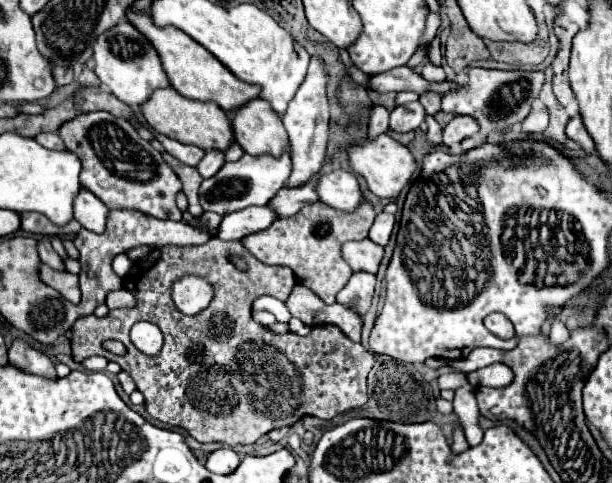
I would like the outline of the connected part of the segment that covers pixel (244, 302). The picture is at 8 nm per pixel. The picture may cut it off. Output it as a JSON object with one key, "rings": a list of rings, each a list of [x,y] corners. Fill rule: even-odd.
{"rings":[[[213,238],[213,240],[209,240],[209,242],[203,244],[203,246],[161,246],[161,248],[155,248],[155,250],[149,254],[147,260],[137,260],[137,262],[133,262],[133,268],[131,268],[129,274],[123,278],[123,282],[125,282],[125,288],[127,288],[129,292],[133,292],[137,304],[135,304],[133,308],[111,310],[111,312],[109,312],[105,318],[101,318],[101,320],[99,320],[97,316],[93,316],[93,314],[91,314],[91,316],[85,316],[85,318],[79,318],[79,320],[75,322],[75,326],[73,326],[73,338],[71,338],[73,360],[75,360],[75,362],[83,362],[85,358],[97,354],[97,356],[105,356],[107,360],[119,362],[121,368],[135,380],[137,390],[145,396],[145,408],[147,408],[147,412],[151,414],[151,418],[161,420],[161,422],[171,424],[171,426],[181,426],[181,428],[185,428],[185,430],[187,430],[195,440],[199,440],[199,442],[219,442],[219,444],[225,444],[225,446],[253,444],[253,442],[259,440],[263,434],[267,434],[267,432],[271,432],[271,430],[275,430],[275,428],[293,426],[299,418],[303,418],[303,416],[307,416],[307,414],[309,414],[309,416],[323,418],[323,420],[331,420],[331,418],[335,418],[337,414],[341,414],[341,412],[345,412],[345,410],[351,410],[351,408],[359,408],[359,406],[363,406],[363,404],[367,402],[367,386],[365,386],[367,382],[365,382],[365,380],[367,380],[367,374],[369,374],[369,370],[371,370],[371,366],[373,366],[373,352],[369,352],[369,350],[365,350],[361,344],[349,340],[337,326],[327,324],[327,326],[313,328],[313,332],[309,332],[307,336],[297,336],[297,334],[293,334],[293,332],[287,332],[287,334],[273,334],[273,332],[267,330],[265,326],[253,322],[253,318],[251,318],[251,302],[253,302],[257,296],[269,294],[269,296],[286,302],[289,293],[293,290],[293,286],[297,284],[297,280],[295,280],[291,268],[287,268],[287,266],[267,266],[267,264],[259,262],[255,256],[251,256],[249,252],[245,252],[245,248],[243,248],[241,242],[223,242],[223,240]],[[231,256],[243,258],[245,264],[247,264],[247,270],[239,270],[239,268],[229,260]],[[181,276],[201,276],[201,278],[205,278],[205,280],[213,286],[213,300],[211,300],[209,308],[207,308],[207,310],[201,310],[197,316],[185,316],[185,314],[181,314],[181,312],[177,310],[177,306],[173,304],[173,300],[171,300],[171,286],[175,280],[179,280]],[[139,320],[149,320],[149,322],[157,324],[157,326],[161,328],[163,336],[165,336],[163,350],[161,350],[161,354],[157,354],[155,358],[149,358],[149,356],[145,356],[143,352],[139,352],[139,350],[131,344],[131,340],[129,340],[129,330],[131,330],[131,326],[133,326],[135,322],[139,322]],[[103,340],[121,340],[121,342],[127,346],[127,354],[125,354],[125,356],[115,356],[115,354],[103,350],[103,348],[101,348],[101,342],[103,342]]]}

